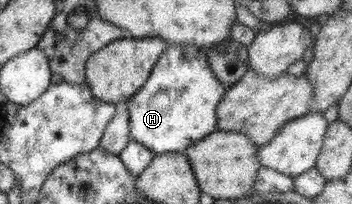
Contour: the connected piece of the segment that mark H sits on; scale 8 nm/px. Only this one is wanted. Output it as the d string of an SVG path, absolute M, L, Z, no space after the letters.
M194 44L170 45L155 63L147 83L127 102L130 138L155 155L183 153L217 128L216 106L227 91L211 68L205 49Z

